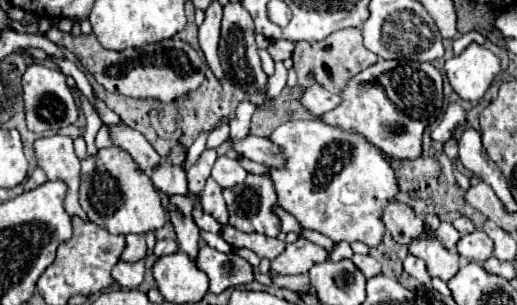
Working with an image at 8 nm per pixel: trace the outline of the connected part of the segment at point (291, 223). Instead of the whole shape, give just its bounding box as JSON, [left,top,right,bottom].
[273,205,301,233]

